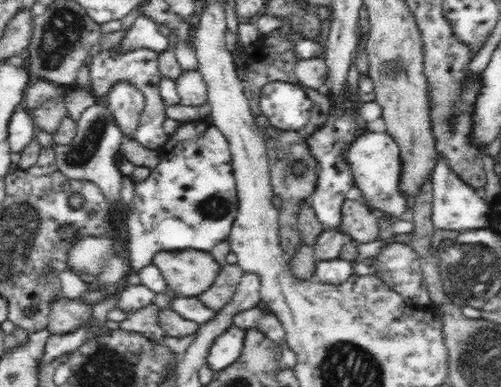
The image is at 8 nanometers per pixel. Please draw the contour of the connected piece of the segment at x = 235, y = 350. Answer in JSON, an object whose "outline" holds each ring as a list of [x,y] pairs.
{"outline":[[[231,325],[227,330],[217,336],[209,347],[207,366],[211,371],[221,371],[235,363],[242,353],[246,330]]]}

